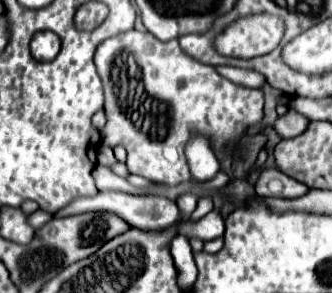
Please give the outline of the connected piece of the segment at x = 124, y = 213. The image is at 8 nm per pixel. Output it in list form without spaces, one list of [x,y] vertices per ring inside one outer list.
[[[99,191],[93,197],[79,197],[77,201],[71,201],[65,205],[65,209],[59,209],[53,213],[53,217],[67,217],[67,215],[77,215],[77,213],[87,213],[87,211],[111,211],[125,219],[131,227],[145,229],[145,231],[155,231],[173,225],[173,221],[179,219],[179,211],[175,201],[169,201],[165,197],[137,197],[135,193],[125,193],[125,191]]]

